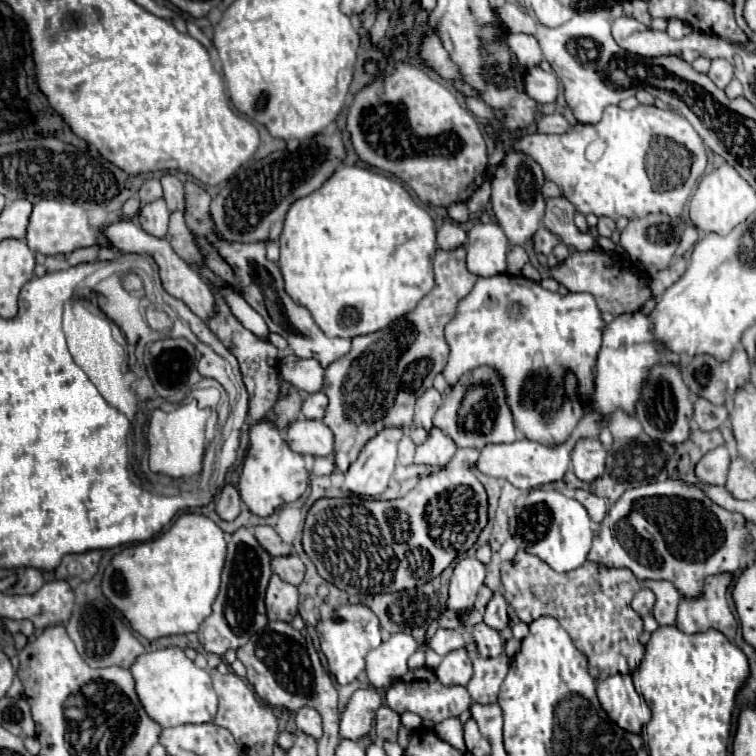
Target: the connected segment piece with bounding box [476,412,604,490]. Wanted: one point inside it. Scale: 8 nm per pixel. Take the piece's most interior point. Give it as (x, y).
(526, 464)

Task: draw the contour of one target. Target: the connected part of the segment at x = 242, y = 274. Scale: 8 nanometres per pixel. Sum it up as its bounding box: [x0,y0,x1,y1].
[186,182,350,368]

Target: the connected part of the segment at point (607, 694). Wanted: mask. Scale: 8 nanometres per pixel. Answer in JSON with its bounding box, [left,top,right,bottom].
[598,674,650,734]

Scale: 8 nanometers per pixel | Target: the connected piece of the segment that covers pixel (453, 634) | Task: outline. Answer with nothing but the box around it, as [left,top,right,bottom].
[428,628,464,656]

